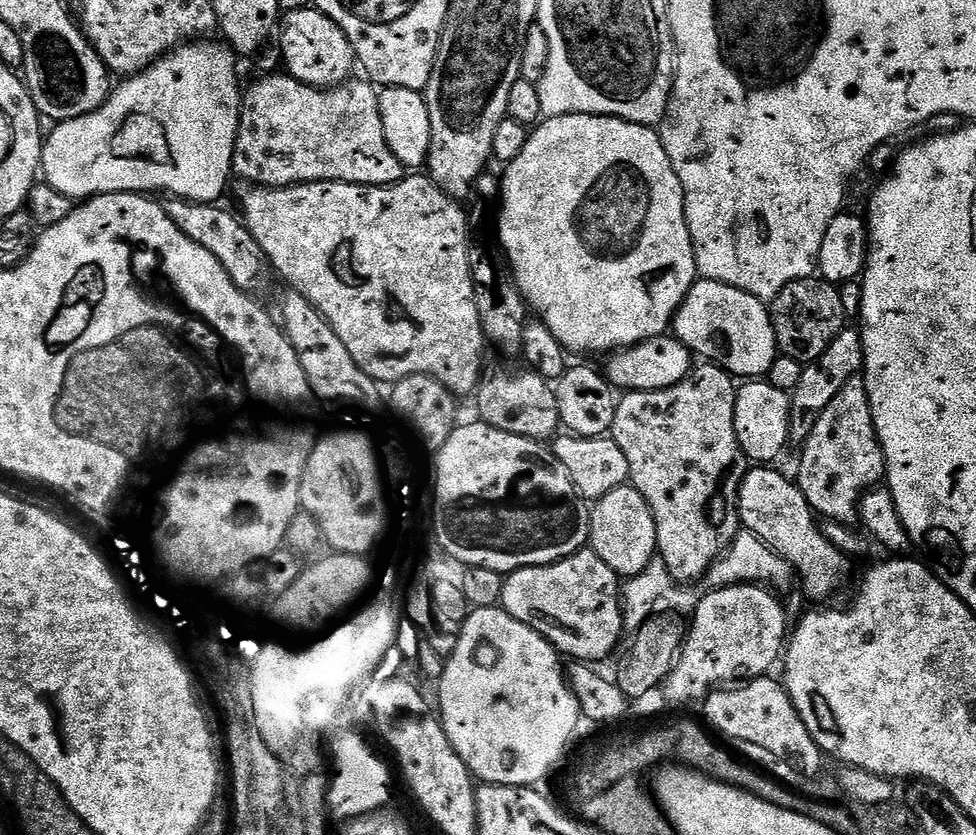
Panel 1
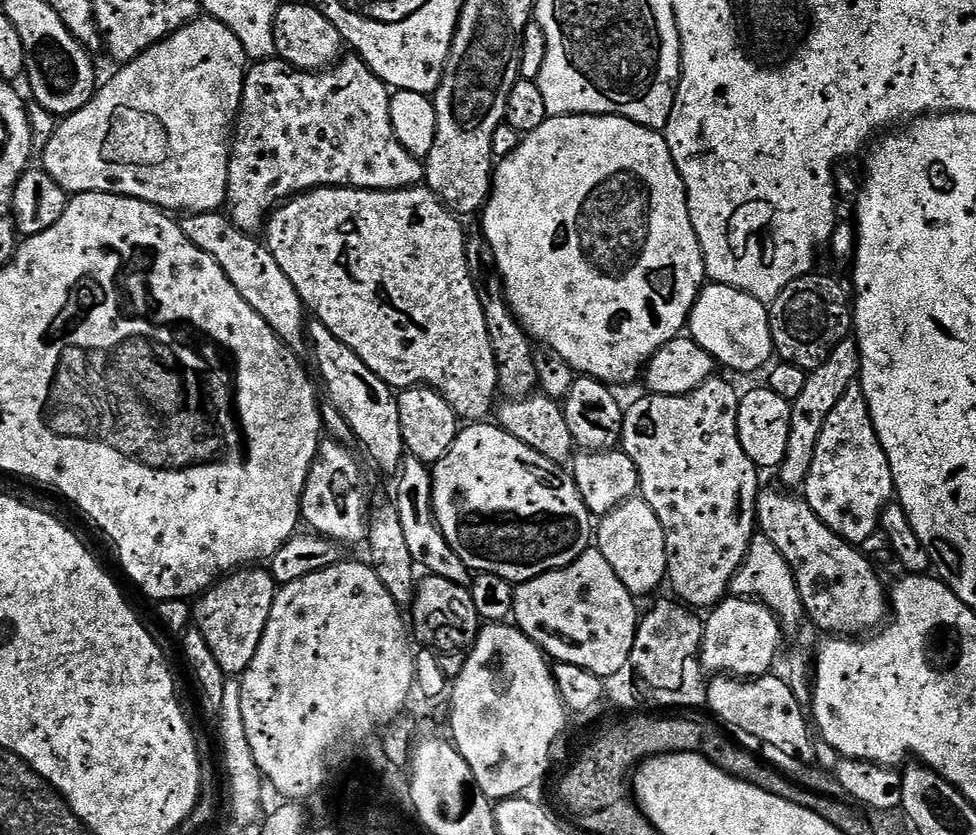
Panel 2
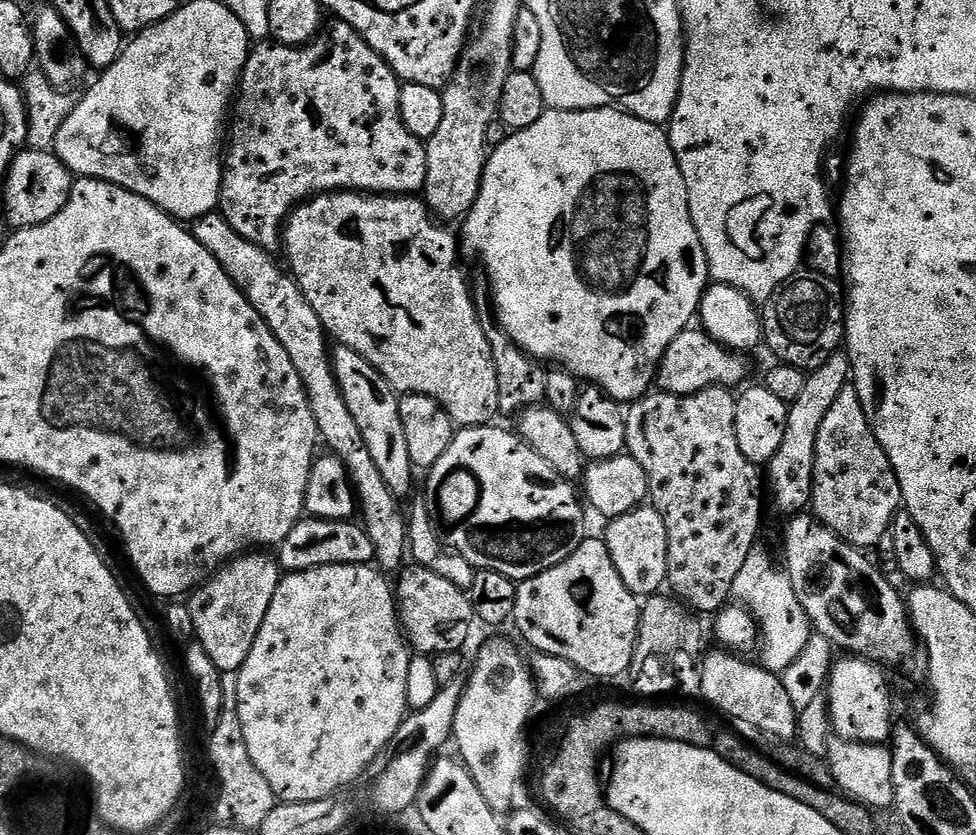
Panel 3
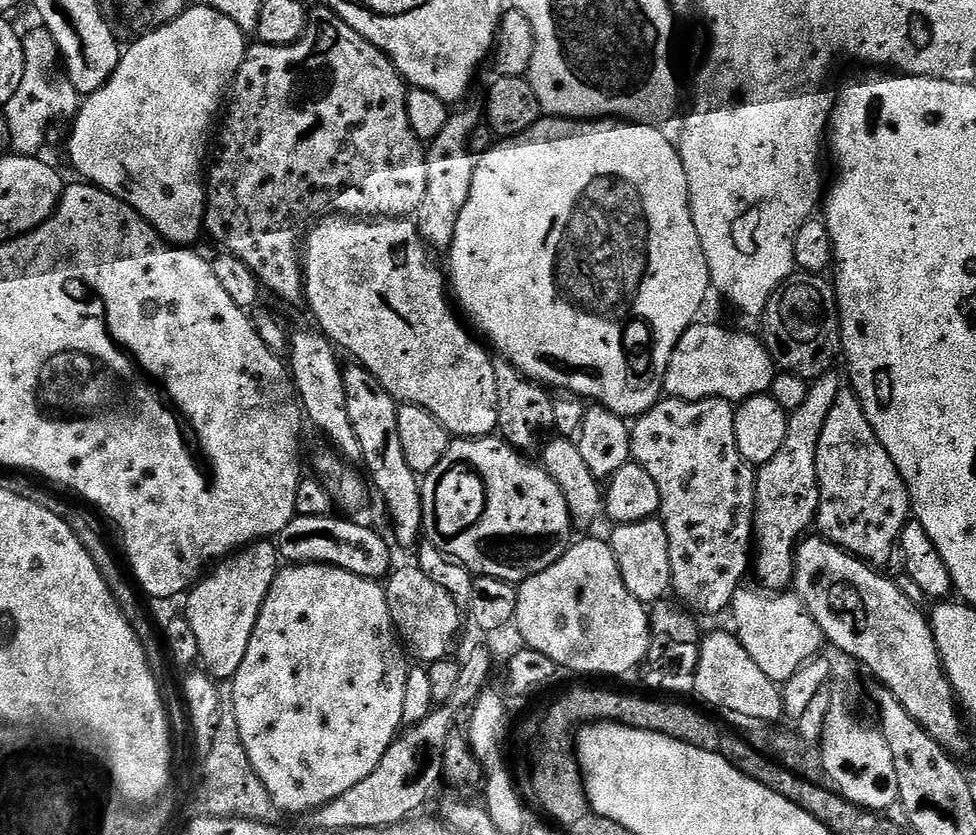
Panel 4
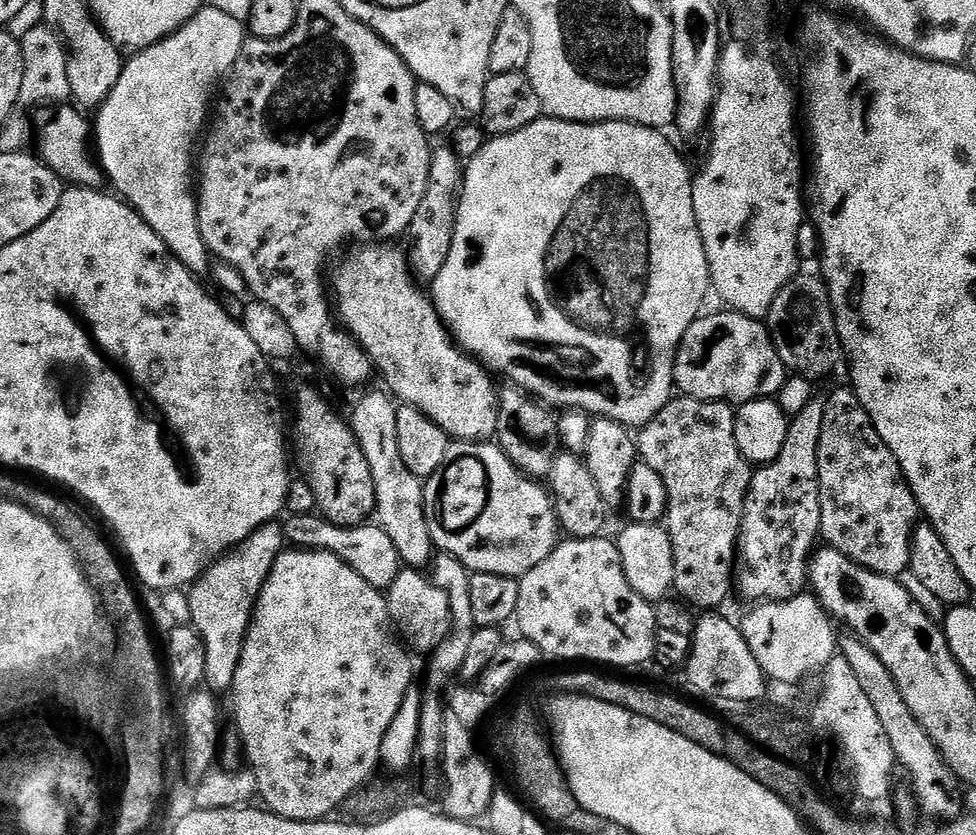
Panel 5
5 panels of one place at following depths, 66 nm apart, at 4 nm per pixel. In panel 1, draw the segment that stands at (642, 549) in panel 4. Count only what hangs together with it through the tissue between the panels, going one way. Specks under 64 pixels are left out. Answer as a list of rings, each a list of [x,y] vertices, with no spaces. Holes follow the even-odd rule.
[[[631,486],[615,488],[614,491],[604,496],[603,499],[595,501],[594,507],[592,508],[592,538],[590,548],[620,578],[638,576],[654,563],[658,556],[658,549],[656,547],[656,523],[654,522],[654,514],[646,502],[646,498],[640,491]]]

